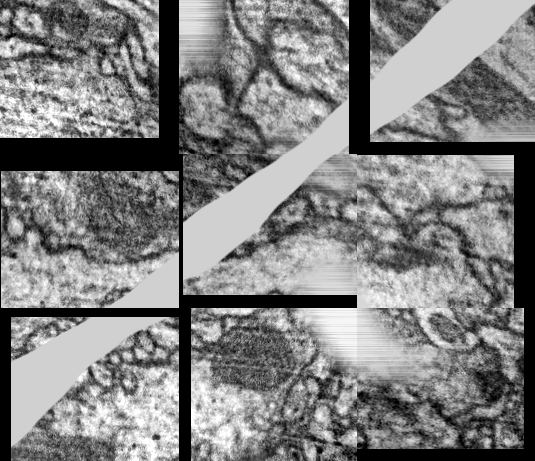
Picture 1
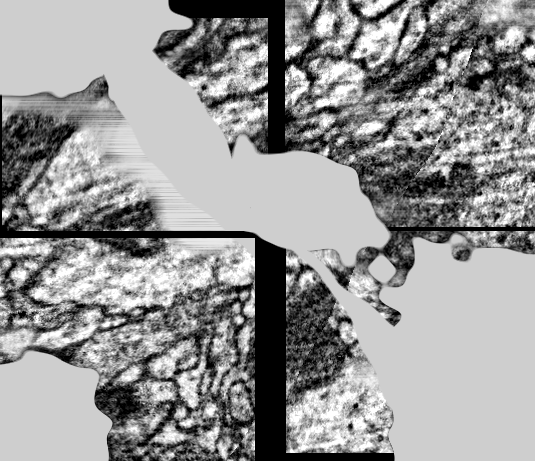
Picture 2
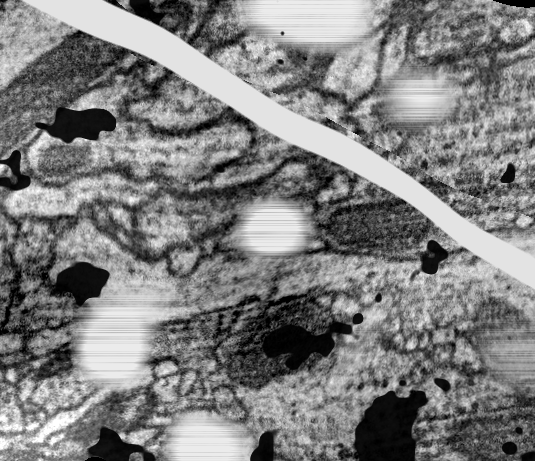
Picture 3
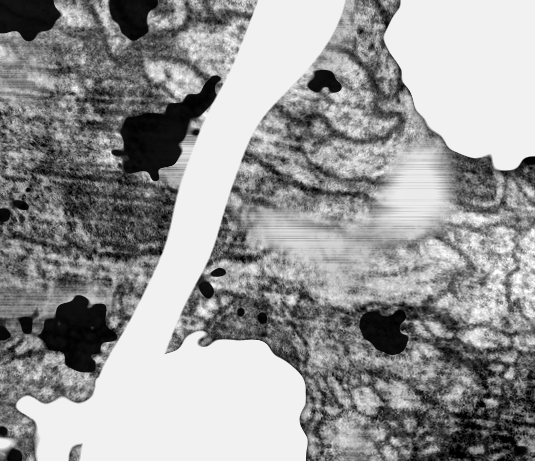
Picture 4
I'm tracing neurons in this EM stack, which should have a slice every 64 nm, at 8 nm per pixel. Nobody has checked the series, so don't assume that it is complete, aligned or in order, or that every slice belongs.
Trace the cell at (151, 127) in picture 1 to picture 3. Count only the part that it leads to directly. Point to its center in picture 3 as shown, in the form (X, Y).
(338, 188)

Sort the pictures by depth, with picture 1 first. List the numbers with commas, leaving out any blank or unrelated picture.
1, 2, 3, 4

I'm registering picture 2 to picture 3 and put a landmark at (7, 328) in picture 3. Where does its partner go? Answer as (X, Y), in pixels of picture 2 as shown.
(10, 333)

